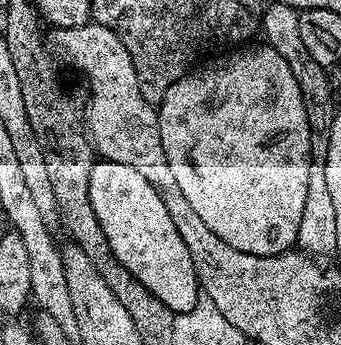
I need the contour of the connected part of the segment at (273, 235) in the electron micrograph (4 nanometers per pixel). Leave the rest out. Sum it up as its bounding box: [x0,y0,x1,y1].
[157,44,311,256]

